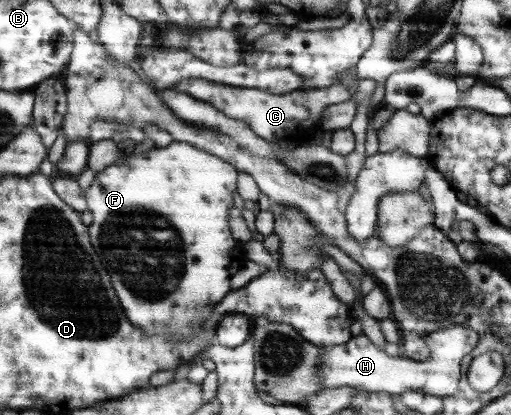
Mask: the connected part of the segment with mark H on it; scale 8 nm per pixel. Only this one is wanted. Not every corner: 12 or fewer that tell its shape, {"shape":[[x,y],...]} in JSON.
{"shape":[[455,325],[423,334],[426,361],[391,356],[365,334],[323,347],[323,388],[391,396],[458,393],[478,344]]}

